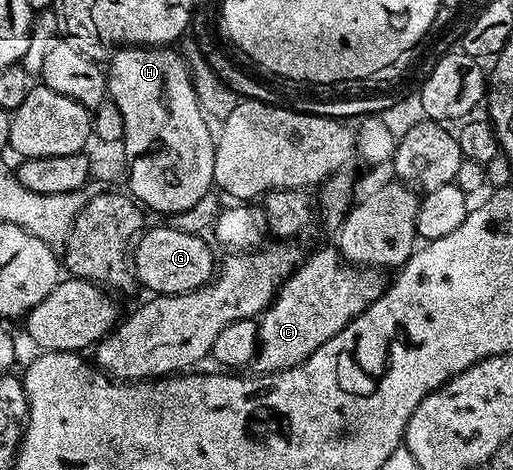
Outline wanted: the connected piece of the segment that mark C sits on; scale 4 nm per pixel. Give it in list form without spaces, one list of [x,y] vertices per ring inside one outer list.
[[[318,248],[303,264],[301,261],[262,313],[258,320],[258,354],[252,361],[255,373],[288,370],[304,362],[386,291],[388,280],[379,269],[343,266],[339,253],[330,248]]]

